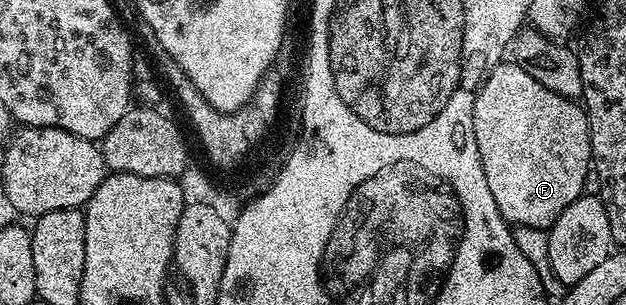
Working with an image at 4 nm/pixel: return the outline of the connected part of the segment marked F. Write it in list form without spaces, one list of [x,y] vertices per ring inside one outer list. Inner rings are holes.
[[[522,64],[499,65],[490,70],[483,78],[483,84],[479,87],[479,92],[475,95],[475,106],[473,107],[473,131],[477,139],[477,151],[481,155],[481,167],[485,171],[485,183],[489,183],[489,192],[493,195],[493,203],[497,203],[497,211],[512,226],[524,225],[525,227],[537,227],[538,229],[550,230],[552,223],[579,197],[584,196],[583,184],[587,181],[587,172],[590,174],[593,169],[591,160],[591,128],[587,122],[587,114],[578,100],[570,97],[557,95],[557,91],[549,91],[549,87],[541,87],[533,75],[529,75]]]

